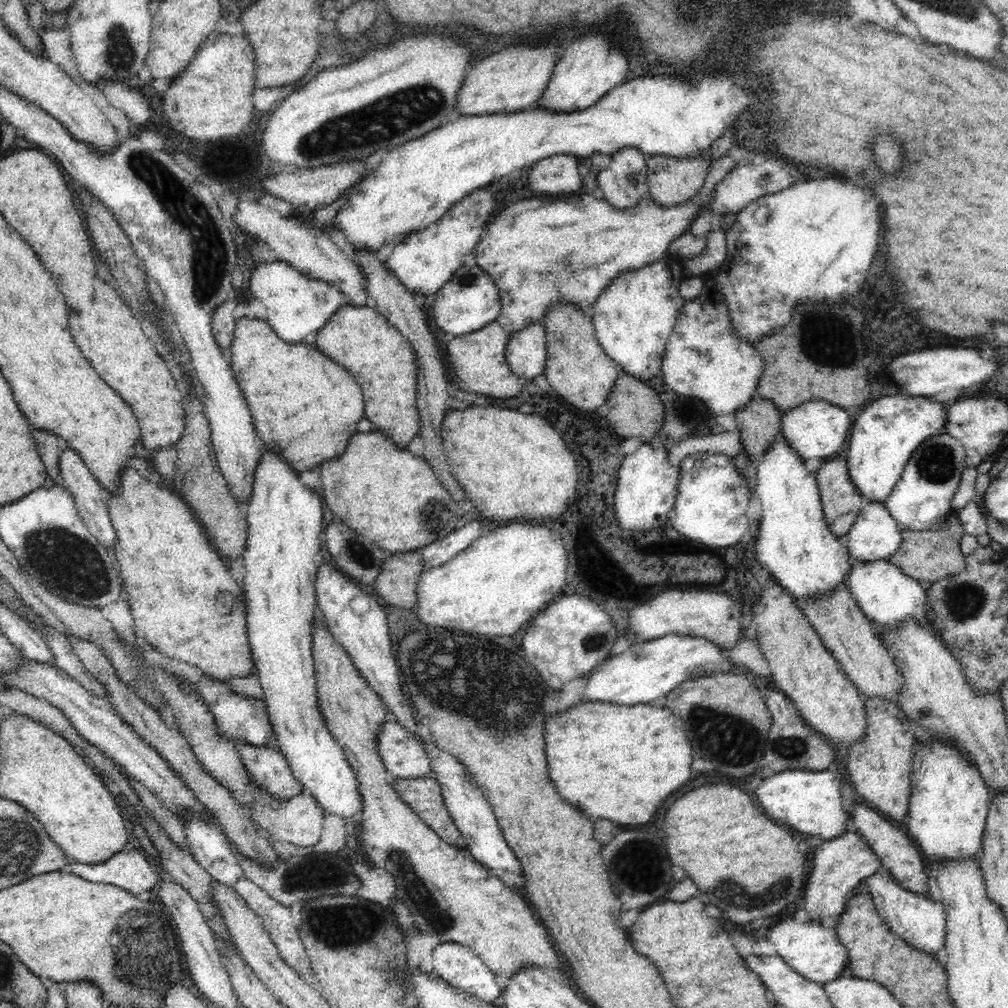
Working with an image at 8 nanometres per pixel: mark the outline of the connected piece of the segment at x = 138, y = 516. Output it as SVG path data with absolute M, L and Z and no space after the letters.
M122 468L120 472L120 490L109 493L108 496L108 512L114 530L116 531L116 546L114 550L118 550L114 556L118 558L118 571L122 577L123 590L126 591L129 608L135 622L135 628L138 633L146 637L146 640L154 648L162 654L167 654L172 658L181 660L183 663L194 665L203 674L220 680L223 683L226 680L234 680L234 678L248 678L250 674L254 674L253 654L251 652L251 644L249 643L247 628L246 628L246 601L240 583L236 583L232 575L230 575L229 567L221 554L211 544L209 538L204 534L202 526L196 521L192 512L186 506L186 502L173 490L171 486L160 487L157 483L146 480L135 468Z

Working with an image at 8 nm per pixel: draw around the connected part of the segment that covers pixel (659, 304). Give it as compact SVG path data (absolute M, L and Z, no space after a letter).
M666 255L644 268L618 276L596 298L591 313L596 338L608 358L626 374L645 381L661 373L667 338L684 307L679 288L686 276L682 261Z

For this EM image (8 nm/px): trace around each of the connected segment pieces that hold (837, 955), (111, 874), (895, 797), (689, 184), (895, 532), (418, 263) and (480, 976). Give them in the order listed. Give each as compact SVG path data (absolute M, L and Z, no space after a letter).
M792 914L770 928L767 937L776 947L777 955L800 976L812 982L824 985L847 973L847 970L844 970L848 964L846 947L838 942L834 928L824 928L817 920L798 923Z
M141 849L116 852L112 858L100 864L69 862L70 872L90 883L112 885L138 896L158 884L161 876Z
M883 698L866 699L866 736L848 748L846 774L860 796L862 804L880 811L888 821L902 822L909 812L912 794L913 759L916 725L898 704Z
M704 150L702 154L690 158L672 158L671 156L646 156L647 185L650 198L658 206L676 206L682 204L700 192L705 178L711 167L710 151Z
M868 502L847 534L847 550L854 561L888 561L902 542L901 529L883 502Z
M506 181L496 185L486 185L478 191L468 194L459 200L440 220L434 224L404 237L403 241L394 245L392 254L386 259L386 267L396 279L406 287L411 294L428 296L437 294L438 290L452 280L457 268L463 266L464 256L480 242L484 236L484 230L494 214L494 208L498 208L508 194Z
M440 942L433 950L433 971L443 981L453 987L462 989L484 1002L491 1003L503 992L496 983L495 974L482 962L482 959L472 952L470 947L458 943Z

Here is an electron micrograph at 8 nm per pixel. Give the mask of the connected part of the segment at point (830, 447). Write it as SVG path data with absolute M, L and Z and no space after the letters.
M808 400L793 410L781 416L781 435L783 439L798 453L800 458L810 460L810 458L823 458L828 460L835 457L844 442L848 432L851 431L850 416L841 406L834 406L825 400Z

